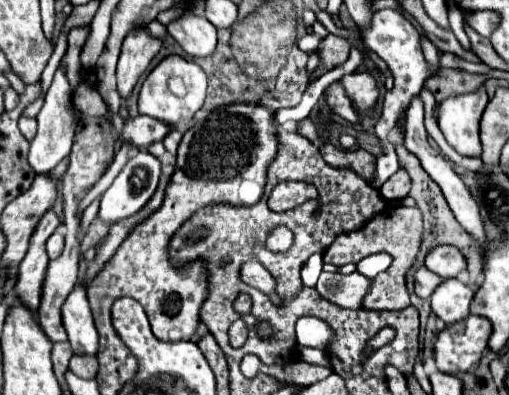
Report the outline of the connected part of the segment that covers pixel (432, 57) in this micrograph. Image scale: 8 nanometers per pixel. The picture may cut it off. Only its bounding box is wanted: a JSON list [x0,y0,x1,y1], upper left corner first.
[420,36,439,70]

